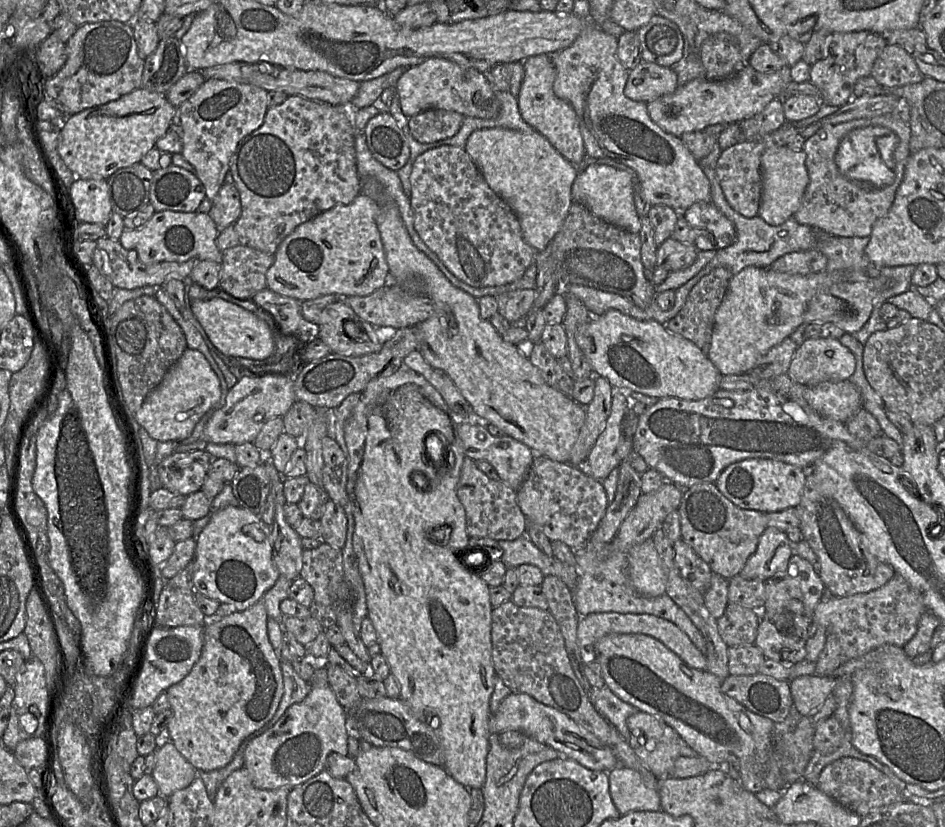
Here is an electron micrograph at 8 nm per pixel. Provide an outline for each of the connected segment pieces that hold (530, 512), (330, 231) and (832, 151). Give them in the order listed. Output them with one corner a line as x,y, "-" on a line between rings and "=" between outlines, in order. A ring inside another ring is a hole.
535,455
524,482
517,490
517,503
526,519
538,525
551,542
561,541
573,550
588,541
608,506
601,481
584,473
583,466
575,467
541,455
=
360,193
351,203
337,205
300,224
281,242
276,253
274,254
274,262
266,272
267,288
277,294
303,302
305,300
315,299
329,294
337,295
339,298
345,298
348,296
367,296
384,286
389,281
389,267
386,261
380,231
377,226
378,213
379,205
377,202
369,196
=
881,115
873,118
860,118
839,123
836,127
827,127
826,131
822,127
809,139
805,140
803,151
806,154
806,169
809,182
804,192
801,204
794,213
793,218
802,225
806,225
820,232
820,234
830,234
839,237
869,237
871,235
874,224
877,220
885,216
891,208
897,188
899,187
908,157
910,156
910,137
911,130
908,124
903,121
894,119
891,115
-
867,126
882,126
893,131
898,143
893,154
895,179
892,184
884,188
875,188
869,183
853,182
844,177
836,163
835,155
842,139
853,129
863,128

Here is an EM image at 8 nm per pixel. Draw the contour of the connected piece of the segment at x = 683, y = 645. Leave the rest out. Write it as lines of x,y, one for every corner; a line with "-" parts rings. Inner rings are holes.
617,612
594,613
588,616
579,617
577,626
577,640
580,656
583,663
596,661
596,643
605,635
617,634
644,634
650,636
668,649
674,652
689,667
706,670
707,660
702,651
700,651
675,624
665,619
648,614
621,614

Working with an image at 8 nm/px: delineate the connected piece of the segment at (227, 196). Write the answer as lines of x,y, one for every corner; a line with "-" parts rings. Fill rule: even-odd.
225,182
214,198
208,212
218,231
234,225
241,215
240,194
234,183

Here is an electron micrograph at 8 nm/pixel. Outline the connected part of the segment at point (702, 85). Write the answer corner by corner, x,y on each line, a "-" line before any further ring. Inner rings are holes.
747,65
723,80
697,78
678,86
674,93
648,103
647,110
652,121
662,130
681,138
685,133
703,130
708,126
730,125
754,117
772,100
780,98
791,81
789,68
775,73
761,73

